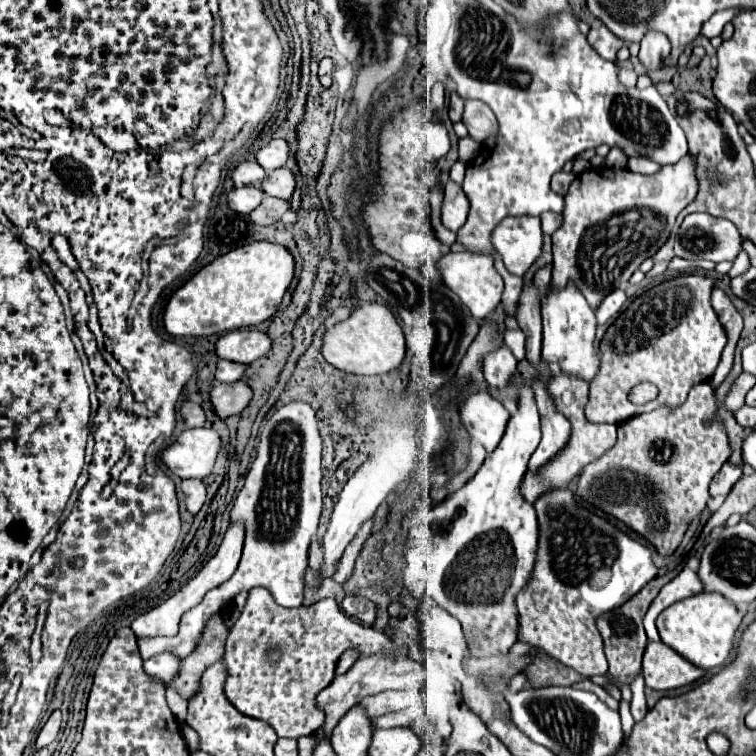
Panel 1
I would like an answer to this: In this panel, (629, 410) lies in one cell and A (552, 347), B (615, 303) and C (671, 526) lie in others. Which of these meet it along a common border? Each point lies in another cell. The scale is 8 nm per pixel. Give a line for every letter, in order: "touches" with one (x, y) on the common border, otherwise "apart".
A: touches (598, 365)
B: touches (620, 312)
C: touches (664, 406)

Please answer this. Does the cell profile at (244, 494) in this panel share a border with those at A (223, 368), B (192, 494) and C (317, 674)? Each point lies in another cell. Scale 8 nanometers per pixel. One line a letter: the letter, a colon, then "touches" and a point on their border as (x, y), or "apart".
A: apart
B: apart
C: touches (274, 598)

